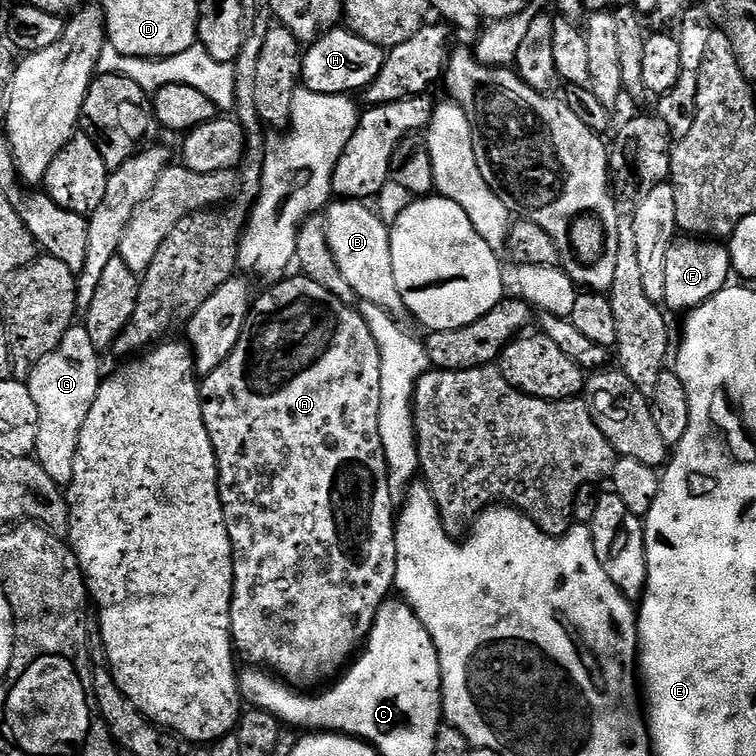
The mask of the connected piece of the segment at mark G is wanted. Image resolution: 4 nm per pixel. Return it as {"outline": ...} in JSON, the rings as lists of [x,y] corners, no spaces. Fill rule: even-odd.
{"outline":[[[73,326],[54,351],[31,365],[29,372],[32,373],[26,377],[30,398],[34,398],[34,406],[38,406],[38,438],[34,458],[42,470],[46,470],[46,474],[50,474],[50,478],[61,486],[67,486],[72,481],[78,438],[102,383],[100,356],[94,342],[90,342],[87,327]]]}

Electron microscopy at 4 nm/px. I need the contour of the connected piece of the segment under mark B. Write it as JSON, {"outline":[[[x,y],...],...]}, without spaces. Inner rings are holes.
{"outline":[[[340,198],[335,202],[327,205],[324,230],[343,278],[346,278],[353,293],[361,301],[383,308],[392,317],[402,317],[406,309],[394,286],[392,233],[389,225],[371,207],[368,209],[367,203],[347,198]]]}

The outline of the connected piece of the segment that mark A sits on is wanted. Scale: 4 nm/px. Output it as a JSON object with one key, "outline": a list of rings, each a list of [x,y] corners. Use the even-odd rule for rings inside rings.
{"outline":[[[294,276],[271,285],[267,289],[269,292],[261,296],[259,293],[255,297],[238,338],[238,346],[234,346],[226,363],[203,377],[200,405],[216,455],[220,501],[232,543],[232,642],[235,651],[241,657],[244,655],[249,665],[274,670],[279,679],[297,690],[316,690],[323,685],[320,684],[323,680],[331,681],[357,655],[358,649],[368,639],[378,610],[393,591],[396,582],[396,516],[387,485],[387,464],[378,430],[379,379],[382,378],[379,346],[375,344],[370,327],[352,304],[344,304],[308,276]]]}

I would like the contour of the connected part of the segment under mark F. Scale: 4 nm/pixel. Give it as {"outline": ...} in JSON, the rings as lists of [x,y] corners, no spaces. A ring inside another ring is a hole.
{"outline":[[[677,238],[672,241],[670,250],[666,250],[666,294],[663,303],[679,314],[687,313],[724,289],[729,283],[728,276],[732,275],[732,259],[723,243],[712,238]]]}

